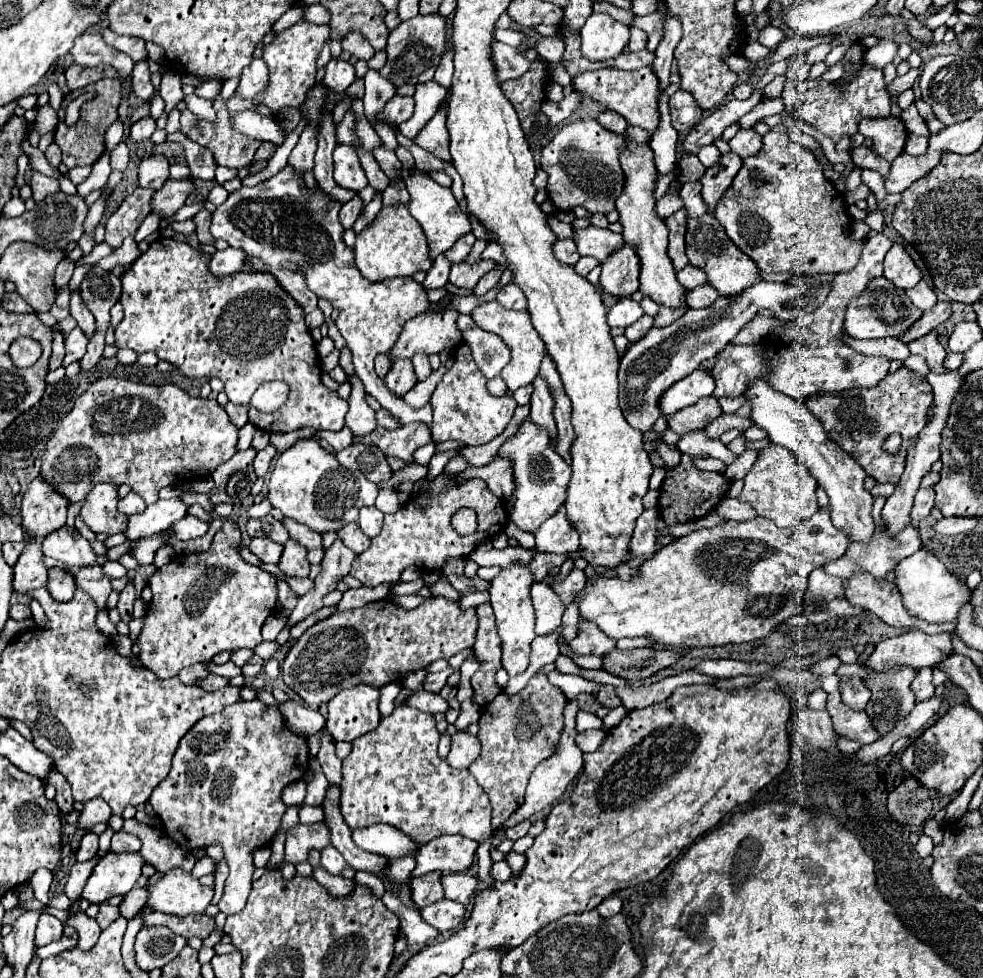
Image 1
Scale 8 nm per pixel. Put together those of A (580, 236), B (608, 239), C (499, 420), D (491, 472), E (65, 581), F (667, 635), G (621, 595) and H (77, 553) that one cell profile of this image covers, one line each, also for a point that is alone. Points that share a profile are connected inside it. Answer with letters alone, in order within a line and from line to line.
A B
C
D
E
F G
H

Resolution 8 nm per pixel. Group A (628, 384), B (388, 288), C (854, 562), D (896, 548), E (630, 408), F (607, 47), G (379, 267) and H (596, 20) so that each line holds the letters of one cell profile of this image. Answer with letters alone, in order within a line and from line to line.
A E
B
C D
F H
G

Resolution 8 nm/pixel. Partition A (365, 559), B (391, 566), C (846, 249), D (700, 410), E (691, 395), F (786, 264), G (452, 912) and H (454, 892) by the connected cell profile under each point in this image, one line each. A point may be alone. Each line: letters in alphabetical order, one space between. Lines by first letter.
A B
C F
D
E
G
H

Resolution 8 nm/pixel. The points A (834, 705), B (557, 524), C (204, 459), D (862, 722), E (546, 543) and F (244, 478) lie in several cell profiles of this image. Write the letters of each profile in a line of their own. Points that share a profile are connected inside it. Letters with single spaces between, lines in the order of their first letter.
A D
B E
C
F

